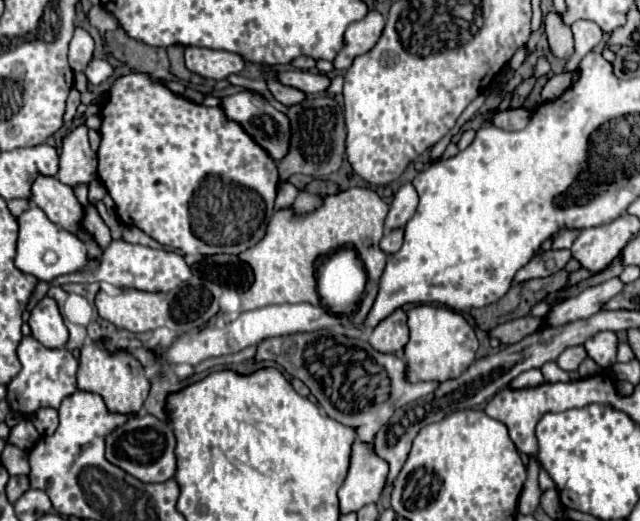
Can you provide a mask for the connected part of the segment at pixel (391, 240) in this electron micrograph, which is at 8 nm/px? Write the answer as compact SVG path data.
M392 230L392 232L386 234L386 236L382 238L382 242L380 242L380 248L382 248L382 252L386 252L386 254L398 252L400 246L402 246L402 230Z

